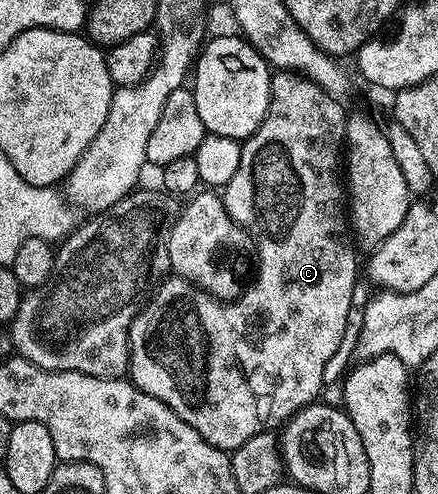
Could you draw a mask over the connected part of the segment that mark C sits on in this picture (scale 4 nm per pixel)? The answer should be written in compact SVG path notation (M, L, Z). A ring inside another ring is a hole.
M277 70L272 73L269 82L269 95L269 109L265 115L265 121L248 140L242 143L239 168L235 170L235 176L231 178L231 182L227 182L223 189L227 214L232 216L237 224L245 225L255 241L255 252L259 257L255 264L255 279L236 300L222 302L214 296L208 296L204 290L196 288L194 284L189 283L182 276L170 275L170 280L163 281L158 286L157 293L153 297L150 295L144 301L141 311L137 313L129 327L128 379L140 392L146 392L159 398L159 402L163 402L171 411L179 414L179 418L183 418L183 422L187 422L195 430L199 430L199 434L203 434L203 438L207 442L211 442L211 446L217 447L221 444L221 449L228 452L237 449L237 440L245 443L260 432L276 429L276 424L278 426L284 425L296 412L300 412L302 408L306 408L308 404L314 403L320 397L317 395L320 394L321 388L325 384L323 368L331 360L336 347L340 344L340 339L343 338L344 328L348 322L348 312L354 307L353 289L359 284L359 280L357 280L358 249L355 247L355 240L351 235L351 220L347 215L347 188L343 183L342 173L339 171L339 165L343 160L345 121L347 119L347 112L341 109L342 101L327 90L320 88L309 77L302 76L300 72L286 70ZM229 356L233 360L237 358L237 362L221 366L229 360Z

